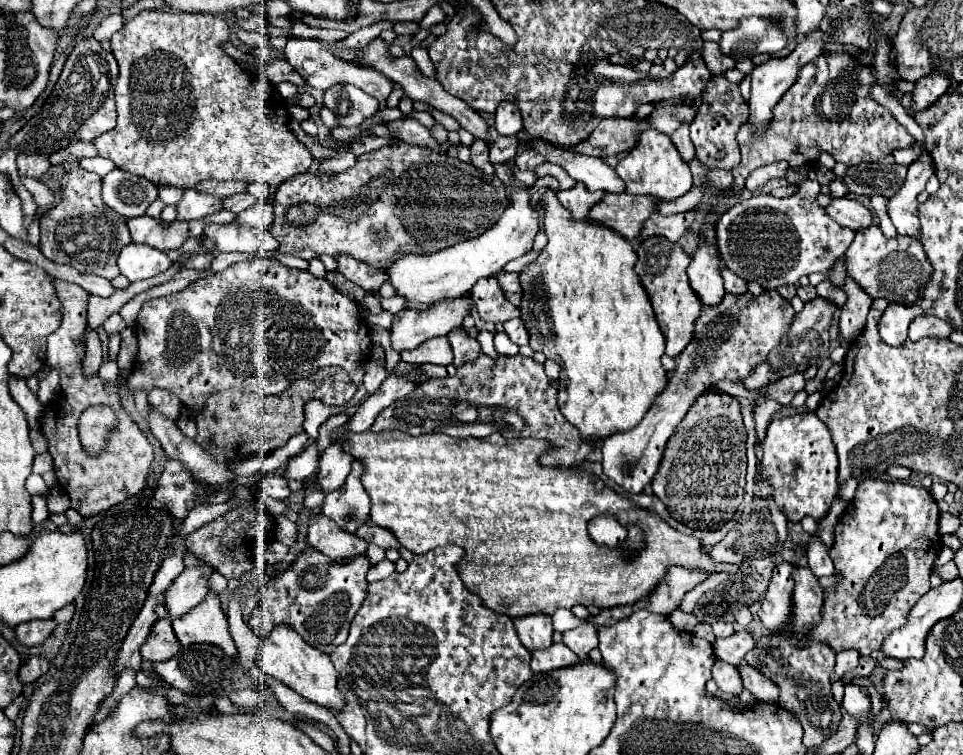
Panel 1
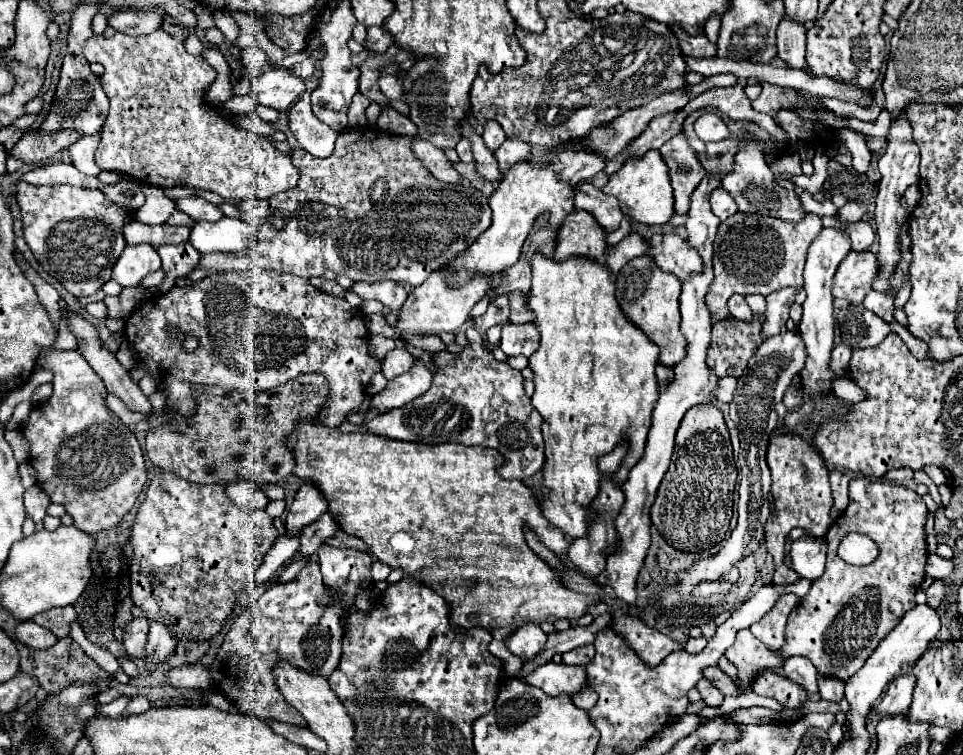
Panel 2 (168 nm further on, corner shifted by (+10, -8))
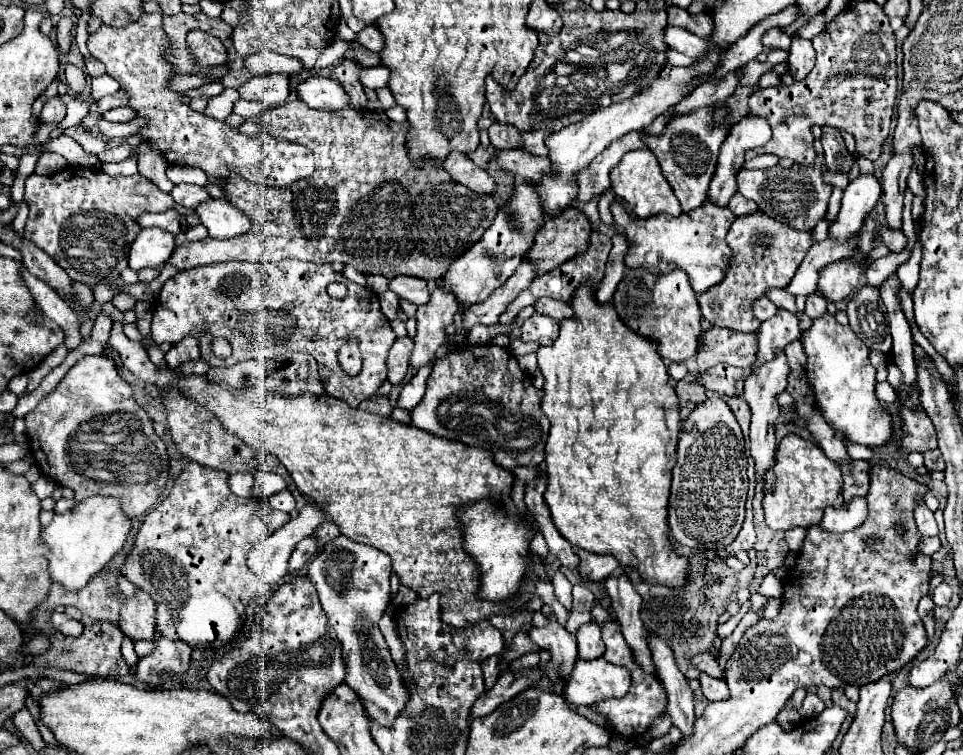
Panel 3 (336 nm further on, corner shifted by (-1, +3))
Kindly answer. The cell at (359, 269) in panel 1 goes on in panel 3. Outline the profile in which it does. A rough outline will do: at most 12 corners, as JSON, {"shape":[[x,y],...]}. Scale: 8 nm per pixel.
{"shape":[[393,277],[389,289],[415,305],[429,301],[427,281]]}

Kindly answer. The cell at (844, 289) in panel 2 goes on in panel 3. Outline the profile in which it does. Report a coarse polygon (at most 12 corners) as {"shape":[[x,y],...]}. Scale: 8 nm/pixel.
{"shape":[[867,259],[829,263],[817,289],[835,303],[857,289]]}

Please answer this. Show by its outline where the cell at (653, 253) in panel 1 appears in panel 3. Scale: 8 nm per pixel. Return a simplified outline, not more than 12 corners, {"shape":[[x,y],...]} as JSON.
{"shape":[[629,269],[613,295],[669,361],[695,355],[697,295],[683,269]]}

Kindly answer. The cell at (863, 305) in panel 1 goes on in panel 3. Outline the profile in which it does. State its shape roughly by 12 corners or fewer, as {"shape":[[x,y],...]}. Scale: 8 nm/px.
{"shape":[[877,287],[847,303],[855,335],[869,349],[891,351],[889,323]]}

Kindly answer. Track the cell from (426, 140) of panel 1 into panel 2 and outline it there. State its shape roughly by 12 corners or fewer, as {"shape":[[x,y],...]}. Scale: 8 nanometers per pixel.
{"shape":[[414,138],[412,150],[434,178],[460,184],[462,176],[440,148]]}

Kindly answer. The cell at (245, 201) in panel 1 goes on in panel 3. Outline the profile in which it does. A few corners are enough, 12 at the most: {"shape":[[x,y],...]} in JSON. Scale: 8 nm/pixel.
{"shape":[[181,183],[171,189],[175,203],[195,209],[209,201],[209,191],[199,185]]}

